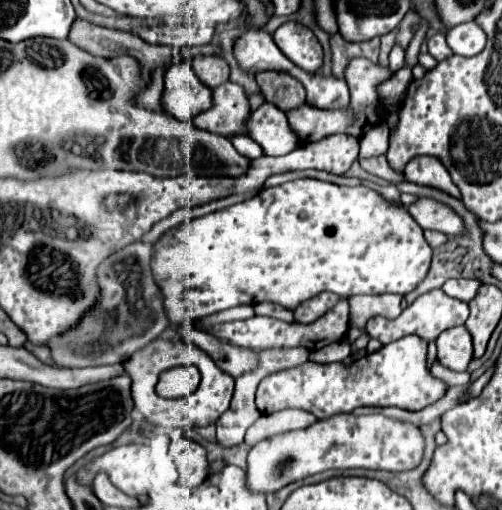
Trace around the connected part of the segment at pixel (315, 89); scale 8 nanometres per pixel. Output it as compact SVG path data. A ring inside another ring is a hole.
M295 67L295 77L303 83L309 105L319 109L343 109L349 105L349 89L343 79L311 75L299 67Z

